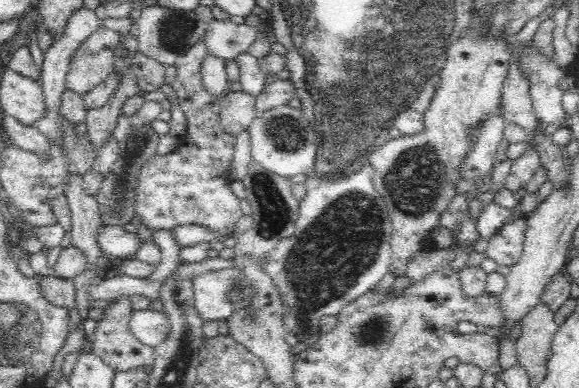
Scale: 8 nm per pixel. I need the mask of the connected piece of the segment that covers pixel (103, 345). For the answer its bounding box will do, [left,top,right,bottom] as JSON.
[91,295,154,372]

